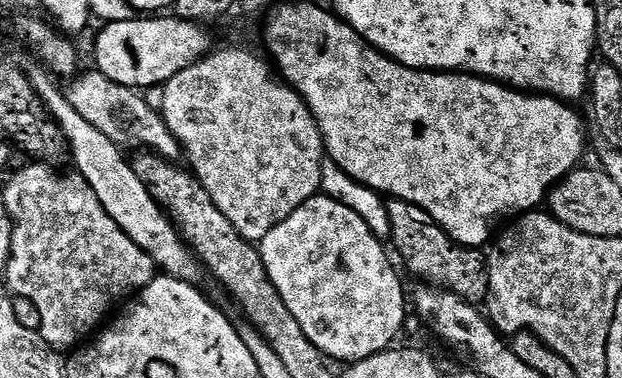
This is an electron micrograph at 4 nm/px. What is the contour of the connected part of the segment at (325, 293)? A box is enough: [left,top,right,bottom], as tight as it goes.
[257,194,409,362]

